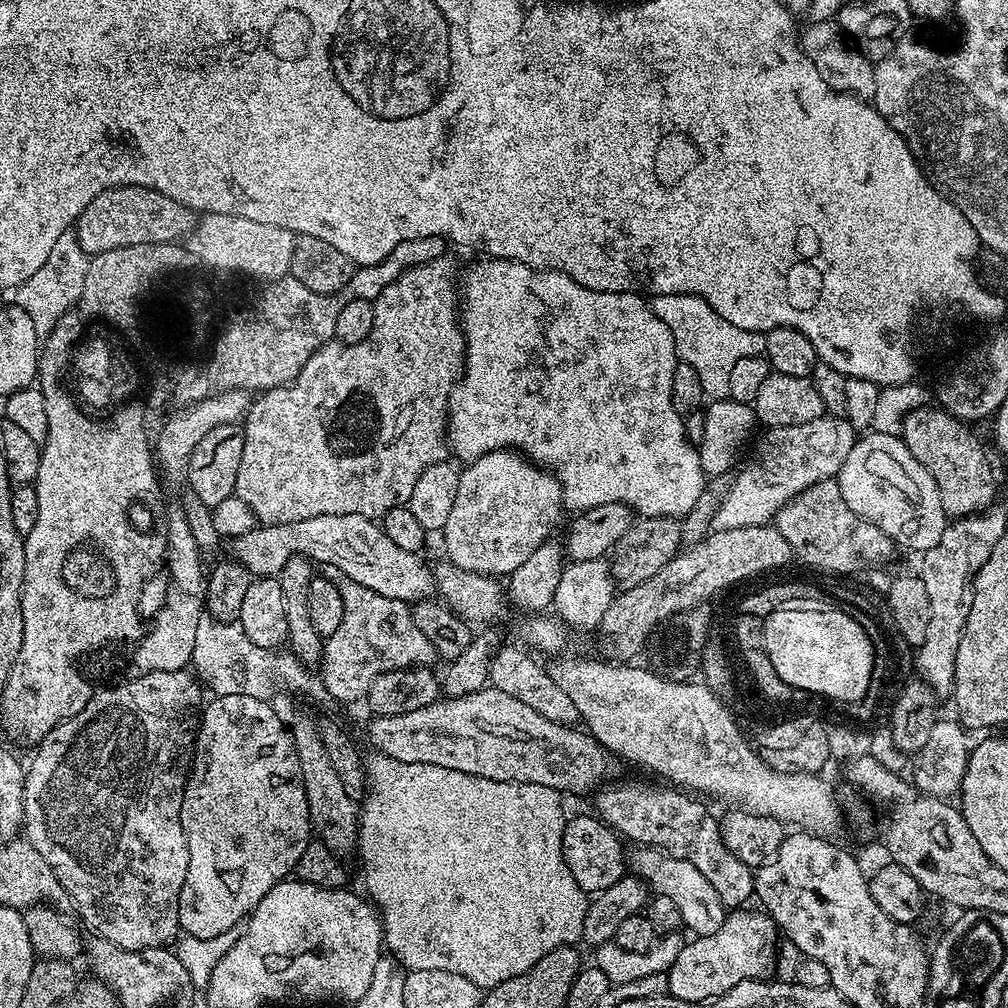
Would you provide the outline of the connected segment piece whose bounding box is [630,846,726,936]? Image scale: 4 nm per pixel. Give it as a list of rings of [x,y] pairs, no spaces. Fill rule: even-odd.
[[[640,846],[635,849],[636,853],[631,853],[630,868],[636,876],[642,879],[655,895],[670,898],[674,906],[678,906],[681,925],[685,929],[689,928],[696,936],[714,934],[718,926],[722,926],[726,915],[726,909],[722,898],[718,898],[718,890],[706,882],[702,873],[690,866],[690,862],[676,860],[667,852],[661,852],[659,848],[649,848]]]

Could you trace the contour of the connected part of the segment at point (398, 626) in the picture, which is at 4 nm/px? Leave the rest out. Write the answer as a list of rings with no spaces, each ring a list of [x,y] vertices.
[[[323,565],[322,575],[342,594],[342,626],[334,630],[322,644],[318,665],[324,688],[336,700],[348,704],[351,700],[363,701],[367,697],[374,678],[393,670],[413,666],[428,666],[437,659],[430,638],[414,626],[412,609],[405,601],[386,598],[368,587],[354,582],[350,574],[342,574],[338,566]]]

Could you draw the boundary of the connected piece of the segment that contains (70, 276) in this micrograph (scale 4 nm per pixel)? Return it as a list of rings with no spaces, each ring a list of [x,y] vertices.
[[[66,231],[60,235],[58,242],[54,242],[54,247],[50,249],[40,269],[15,288],[14,303],[30,314],[30,322],[34,322],[34,330],[42,338],[48,336],[54,326],[58,326],[58,318],[62,318],[62,314],[73,311],[79,305],[89,259],[82,246],[78,246],[75,231]]]

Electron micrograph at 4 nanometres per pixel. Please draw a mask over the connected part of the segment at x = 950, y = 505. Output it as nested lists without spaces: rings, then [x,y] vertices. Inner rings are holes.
[[[939,406],[919,408],[904,415],[904,444],[910,454],[930,470],[930,478],[934,478],[934,486],[938,486],[942,510],[948,518],[975,516],[986,511],[997,499],[996,476],[992,473],[988,452],[983,442],[968,428],[971,427],[965,421],[954,418]]]

